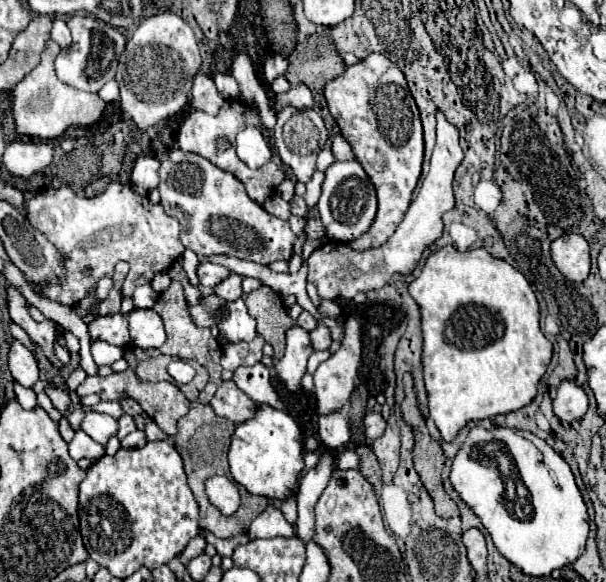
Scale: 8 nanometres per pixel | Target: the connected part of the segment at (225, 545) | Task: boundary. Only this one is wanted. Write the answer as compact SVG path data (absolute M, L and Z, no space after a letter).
M204 533L204 537L206 537L208 543L212 543L212 545L216 547L216 551L218 551L220 557L230 557L232 551L236 549L236 545L248 541L246 535L238 535L238 537L234 537L234 539L218 539L218 537L214 537L212 533Z

